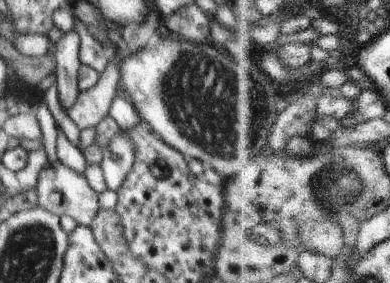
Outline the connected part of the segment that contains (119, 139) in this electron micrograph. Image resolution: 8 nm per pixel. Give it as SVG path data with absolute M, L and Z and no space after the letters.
M119 133L102 151L100 165L105 185L109 191L117 191L135 161L135 145L127 133Z

